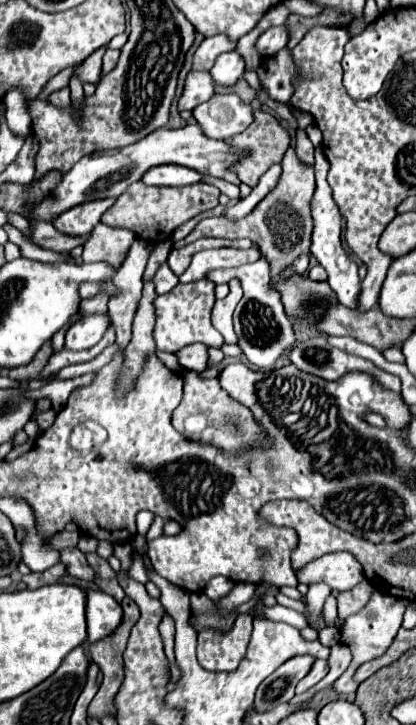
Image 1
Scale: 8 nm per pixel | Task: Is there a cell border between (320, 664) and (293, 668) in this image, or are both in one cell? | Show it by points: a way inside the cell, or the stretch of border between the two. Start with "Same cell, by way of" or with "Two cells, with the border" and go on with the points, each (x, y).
Two cells, with the border (295, 694), (295, 690), (298, 686), (298, 683), (310, 672), (310, 669), (312, 668), (315, 659)

